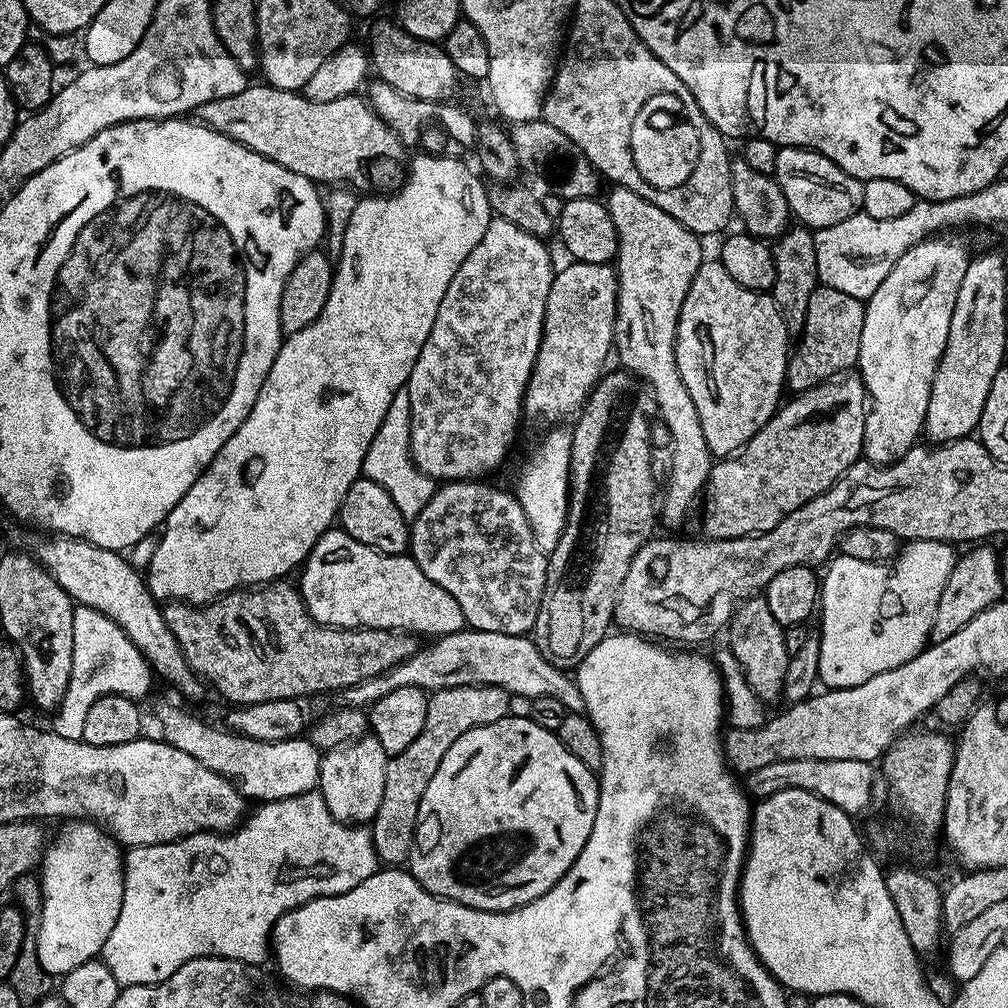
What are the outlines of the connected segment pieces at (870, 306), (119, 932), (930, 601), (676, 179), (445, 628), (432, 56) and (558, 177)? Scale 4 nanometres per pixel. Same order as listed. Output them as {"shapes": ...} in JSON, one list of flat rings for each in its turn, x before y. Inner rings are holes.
{"shapes":[[[940,238,923,240,906,250,906,254,898,258,894,270,886,274,882,286,874,290,874,294,864,305,858,371,863,391,868,391,868,396,872,399,872,409,869,410,868,417,863,417,862,420,862,456,869,464,883,466,893,460,901,460,919,441,916,439,921,439,922,436,934,374,946,350,946,338,950,334,950,318,954,318,958,286,962,286,962,278,966,278,966,266,970,259,969,253,964,253,958,245,951,244,948,240,936,239]],[[319,790,308,791,304,793,298,793,296,796,292,797,284,797,281,800,269,800,267,802,261,803,259,805,260,808,256,813,253,814,252,817,249,818,248,824,244,824,241,826,237,832,232,832,229,836,220,836,224,834,217,834,212,830,196,830,193,831,192,835,184,836,180,840,172,840,168,844,151,844,150,846,138,846,137,848,128,848,127,851,123,853,122,863,124,866,124,892,120,895,122,898,122,906,120,907,120,913,118,914,118,918,114,922,114,928,110,930,110,934,106,938,104,945,100,950,100,956,102,957,104,964,110,970,110,974,114,974,114,978,121,984,122,986,127,986,130,984,160,984,166,978,170,978,170,974,174,974,174,970,178,970,182,965,185,964,188,960,197,960,200,956,221,956,222,958,230,958,231,960,239,960,243,964,255,964,257,966,263,965,265,962,264,959,269,959,270,956,270,937,272,935,272,928,275,927,276,923,280,921,285,914,287,914,290,910,294,910,298,906,302,906,306,902,310,902,311,900,317,900,320,896,337,896,338,894,342,894,346,890,350,890,354,886,358,886,358,882,362,882,366,878,370,878,378,871,378,848,374,843,374,836,371,836,370,833,367,832,367,827,364,826,349,826,343,820,336,820,330,814,330,810,326,806,326,802,322,798,322,794]],[[910,540,899,549,891,566,843,554,837,555,837,560,833,559,827,565,828,573,824,580,822,576,818,588,820,657,816,660,816,668,820,671,820,680,825,689,853,688,866,682,872,675,888,671,923,651,930,640,938,598,958,559,957,553,952,552,955,552,953,545,940,540]],[[662,90,654,96,644,110,636,114,636,122,630,138,630,190,642,194,644,190,658,192,676,192,688,186,704,158,702,140,698,128,690,122,686,104,678,92]],[[325,530,316,537,316,544,308,550,308,559,299,573,298,591,309,616,320,624,334,628,378,628,393,630,405,628,408,632,425,632,428,638,449,636,465,627,464,615,454,598,442,590,422,570,408,554,379,552,376,548,366,546,342,530]],[[391,19,384,20,372,28,372,48,370,64,375,75,406,96,416,99,443,101,452,92,452,86,458,81,454,62,445,54,439,43,414,38,399,23]],[[543,118,527,120,521,124,512,124,510,128,514,154,517,165,521,169,537,168,540,172,552,176,552,188,560,195,561,201,577,200,578,198,593,199,597,195,596,187,602,184,602,177,595,166,580,153,578,146,562,134,562,130,550,126]]]}

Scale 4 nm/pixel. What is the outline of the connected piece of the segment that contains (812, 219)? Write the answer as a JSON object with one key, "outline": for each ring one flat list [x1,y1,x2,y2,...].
{"outline":[[780,148,774,179,786,198,789,213,809,229,834,226,834,222,842,222,842,218,850,218,862,209,864,181,846,174,830,158,811,148]]}

